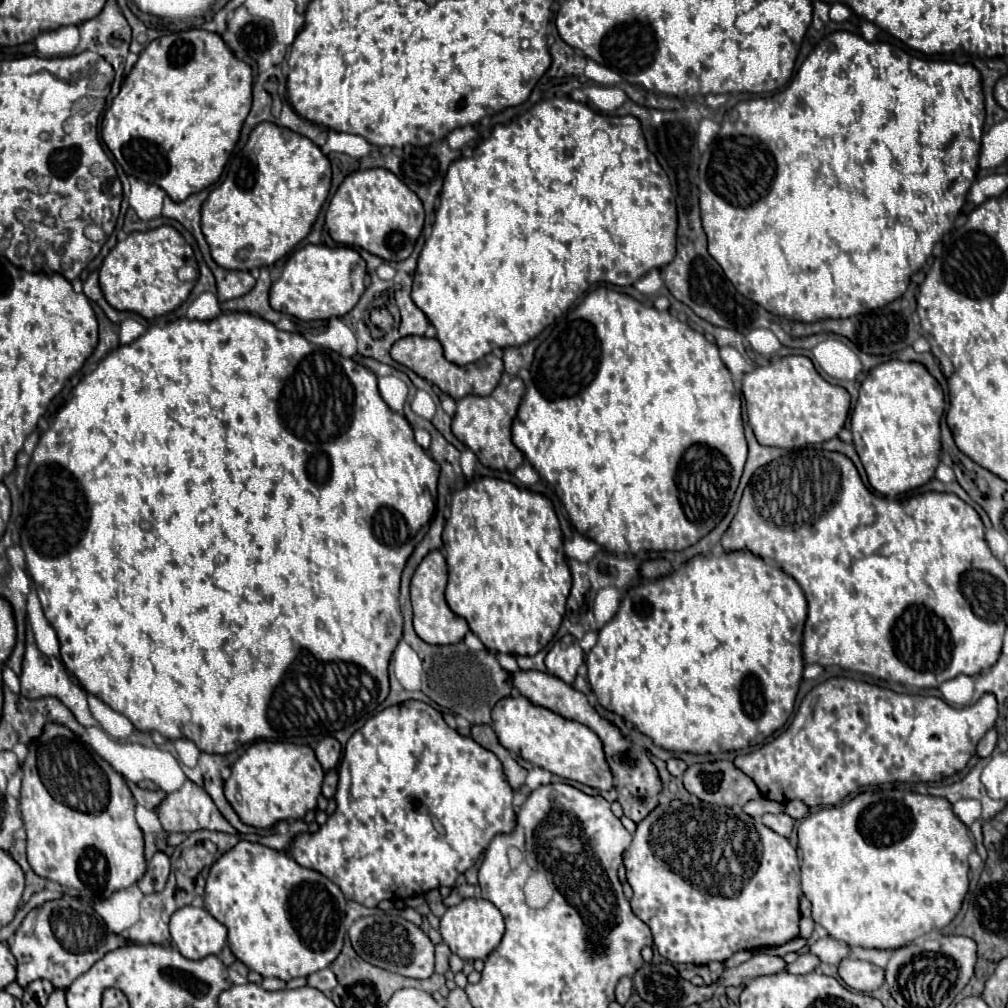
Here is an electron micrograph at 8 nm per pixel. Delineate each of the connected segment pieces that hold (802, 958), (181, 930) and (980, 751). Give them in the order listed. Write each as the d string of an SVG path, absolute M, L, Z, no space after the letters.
M807 953L807 955L799 955L795 963L791 963L791 965L785 967L785 971L793 973L793 975L803 975L803 973L811 973L813 969L817 969L819 963L821 961L813 953Z
M187 905L171 917L171 941L187 959L219 955L227 943L227 929L205 909Z
M989 729L985 733L985 737L977 745L977 757L989 757L993 753L995 745L997 745L997 731L995 729Z

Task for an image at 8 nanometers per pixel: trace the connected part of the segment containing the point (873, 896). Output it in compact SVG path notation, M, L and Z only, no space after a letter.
M881 789L881 791L863 791L857 797L853 797L847 803L841 803L837 807L825 807L809 817L805 817L799 823L797 829L798 845L797 854L803 855L801 863L801 890L805 897L811 901L813 921L827 929L827 933L847 943L849 947L865 947L865 949L897 949L899 945L917 939L919 935L931 933L933 929L947 927L953 917L959 913L961 903L965 899L965 893L969 889L969 863L967 857L975 849L969 829L959 821L959 817L953 813L953 805L943 797L931 797L931 795L919 795L911 791L897 791L897 789Z

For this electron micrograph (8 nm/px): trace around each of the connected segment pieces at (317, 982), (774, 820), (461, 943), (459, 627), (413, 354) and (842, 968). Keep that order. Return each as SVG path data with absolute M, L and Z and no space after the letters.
M321 969L321 971L317 971L317 973L313 973L313 975L307 977L307 985L313 987L313 989L323 991L325 995L329 995L335 989L337 979L335 979L335 975L333 975L331 969Z
M767 813L761 817L761 821L763 821L763 825L767 825L769 829L773 829L775 833L779 833L783 837L789 837L793 831L793 825L795 825L795 821L789 819L789 815L785 815L785 813L779 813L779 815Z
M473 897L473 899L465 899L455 907L449 907L445 911L445 915L441 917L441 927L439 927L443 941L449 945L449 949L459 955L465 961L475 961L481 959L485 961L489 957L489 953L501 943L503 933L505 933L505 923L503 923L503 915L497 911L497 907L485 899Z
M431 551L415 569L411 579L411 605L413 605L413 627L415 633L429 645L453 645L459 643L469 625L465 619L455 615L445 603L445 587L447 587L447 563L441 551Z
M405 337L405 339L399 339L393 347L391 347L391 357L409 367L411 371L415 371L419 377L423 377L425 381L437 385L443 393L451 395L453 399L459 399L463 395L467 395L471 389L475 395L491 395L491 391L497 387L499 379L501 379L501 373L503 373L503 361L489 353L485 355L483 359L475 361L475 363L469 363L465 367L457 367L449 361L445 361L443 357L443 351L441 351L441 343L437 339L425 339L425 337Z
M843 959L839 963L839 977L847 987L863 993L871 993L879 989L885 981L883 969L861 959Z

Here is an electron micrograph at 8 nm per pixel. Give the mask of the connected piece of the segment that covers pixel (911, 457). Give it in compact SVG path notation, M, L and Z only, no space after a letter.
M887 361L869 371L850 415L850 430L869 485L877 493L895 497L925 485L935 475L941 451L939 421L943 407L941 385L919 363Z

